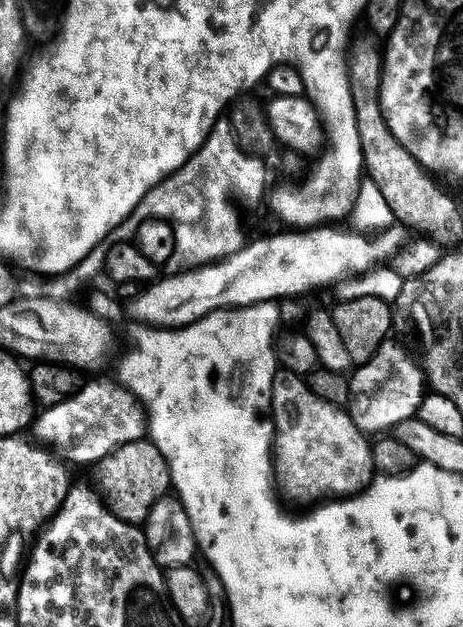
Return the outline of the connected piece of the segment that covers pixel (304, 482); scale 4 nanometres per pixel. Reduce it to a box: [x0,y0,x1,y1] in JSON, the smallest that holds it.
[270,370,376,502]

